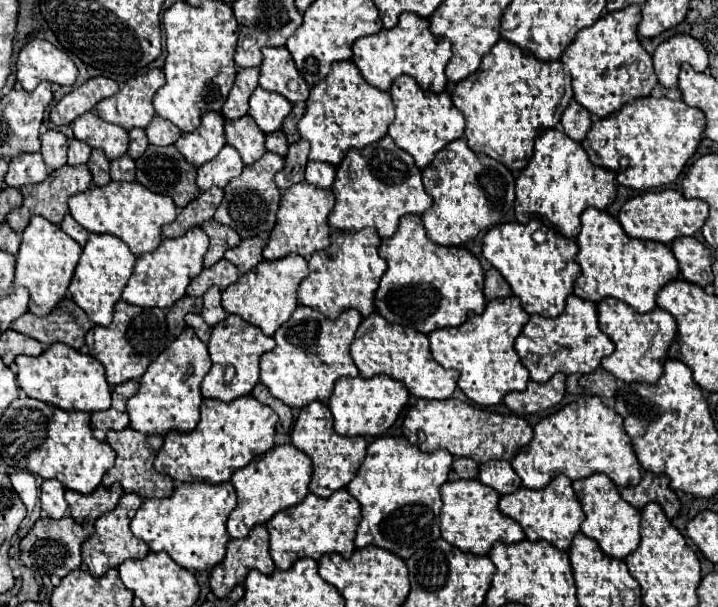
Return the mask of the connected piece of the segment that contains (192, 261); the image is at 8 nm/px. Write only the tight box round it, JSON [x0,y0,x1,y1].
[123,226,209,308]

